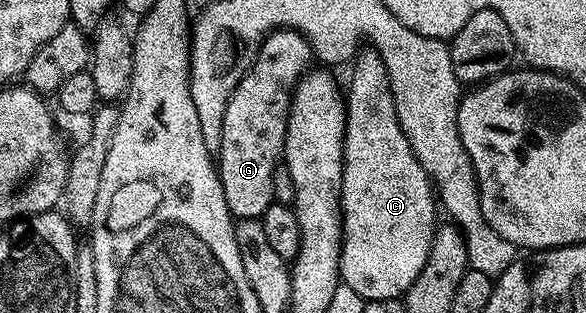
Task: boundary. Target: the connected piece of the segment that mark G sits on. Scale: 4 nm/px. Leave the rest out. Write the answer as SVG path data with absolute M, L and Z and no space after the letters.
M272 30L261 44L255 63L237 84L233 96L229 96L217 169L225 192L225 204L236 219L262 219L264 212L275 202L273 172L280 169L283 162L291 96L312 62L311 43L303 35L296 30Z

